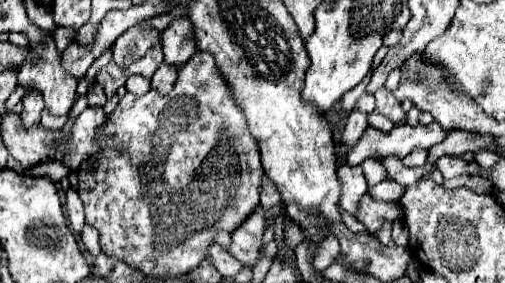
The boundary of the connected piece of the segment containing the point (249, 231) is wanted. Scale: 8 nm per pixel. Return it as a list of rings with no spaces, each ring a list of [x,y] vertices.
[[[257,209],[249,215],[245,223],[241,223],[241,227],[237,227],[231,233],[233,243],[229,247],[229,253],[245,267],[253,267],[263,255],[263,233],[265,233],[265,217],[263,211]]]

